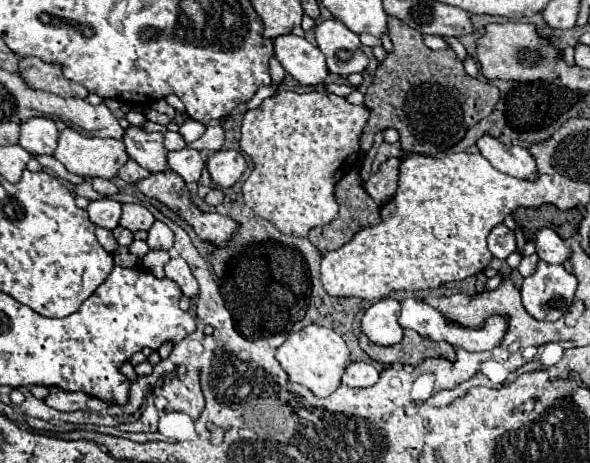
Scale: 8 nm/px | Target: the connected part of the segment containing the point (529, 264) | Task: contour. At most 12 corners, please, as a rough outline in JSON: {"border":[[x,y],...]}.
{"border":[[524,257],[518,267],[522,277],[532,275],[536,271],[538,257]]}

